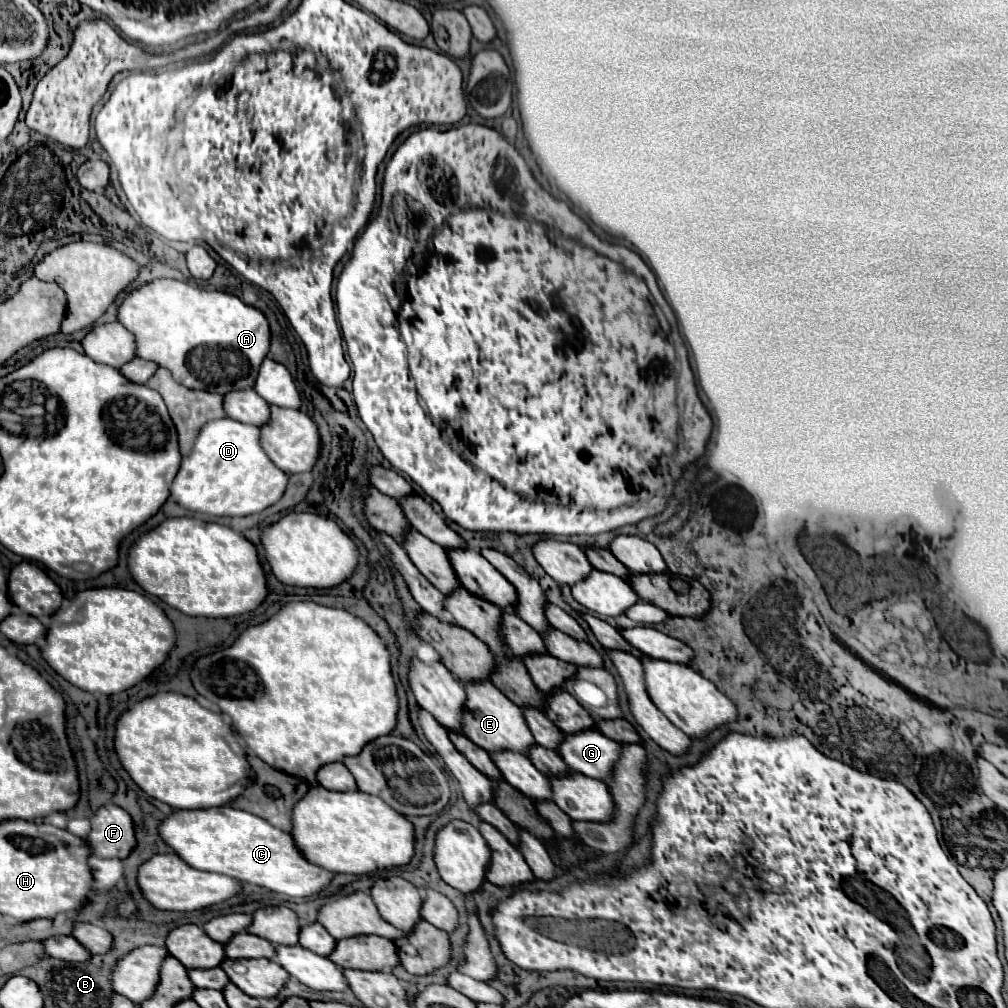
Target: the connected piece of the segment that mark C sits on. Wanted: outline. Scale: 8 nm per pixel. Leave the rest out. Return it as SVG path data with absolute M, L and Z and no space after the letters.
M232 806L174 812L160 824L160 836L184 862L198 870L226 874L294 898L318 896L326 892L334 878L334 872L304 858L290 832Z

